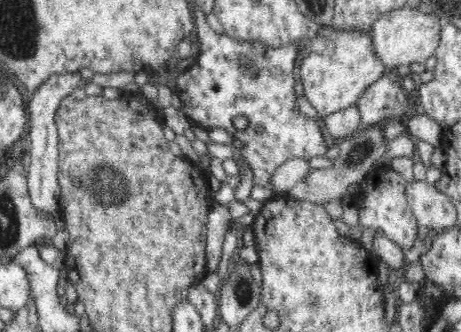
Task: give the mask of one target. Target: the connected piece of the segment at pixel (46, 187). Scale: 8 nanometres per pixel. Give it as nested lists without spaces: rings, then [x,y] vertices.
[[[53,74],[49,80],[45,80],[39,90],[30,96],[29,112],[31,133],[31,150],[29,155],[28,188],[32,202],[44,217],[51,217],[53,213],[60,210],[59,196],[60,186],[58,184],[58,130],[55,115],[59,110],[61,101],[69,97],[73,90],[82,84],[82,78],[77,74],[59,75]]]

